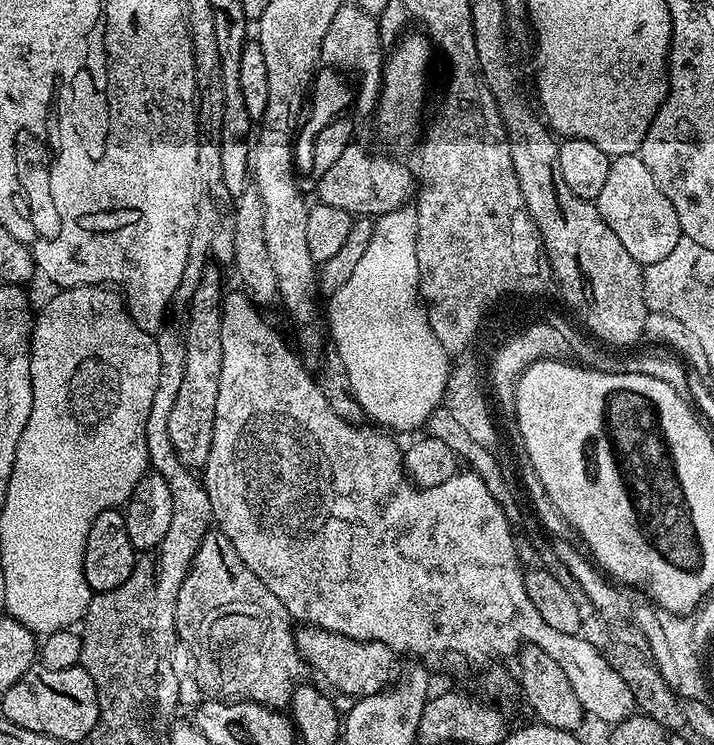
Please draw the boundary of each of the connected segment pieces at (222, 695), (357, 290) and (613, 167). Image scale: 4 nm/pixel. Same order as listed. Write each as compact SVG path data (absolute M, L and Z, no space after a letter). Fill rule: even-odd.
M219 530L205 533L186 578L182 578L176 603L176 634L179 643L188 647L192 664L196 667L196 684L208 698L252 700L255 704L267 704L280 710L291 701L292 691L303 677L300 675L306 672L306 665L296 650L294 621L288 615L288 607L270 594L258 574L238 558L234 542Z
M405 206L375 217L370 246L354 266L354 274L334 293L326 304L326 328L334 350L346 366L353 394L361 400L441 400L450 369L449 353L434 338L428 313L420 294L416 209Z
M639 154L618 156L609 163L602 194L598 194L594 203L606 226L610 226L618 242L626 246L630 258L642 266L661 262L678 245L682 235L678 214L670 198L662 194L662 186L654 182L654 174L646 170L646 162L642 162Z

